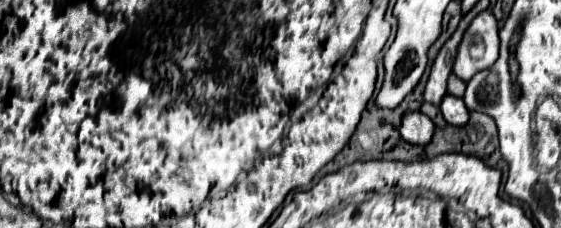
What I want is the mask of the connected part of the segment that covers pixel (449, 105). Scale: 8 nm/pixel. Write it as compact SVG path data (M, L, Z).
M446 95L444 101L442 101L442 107L440 107L444 119L454 125L454 127L462 127L466 125L466 121L470 119L470 111L466 109L464 101L458 99L458 97L452 97L452 95Z

